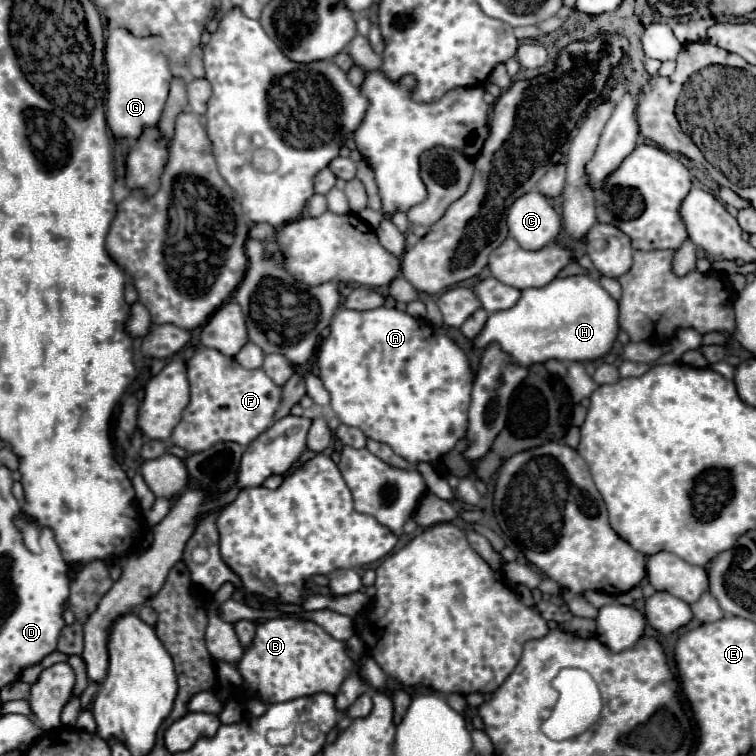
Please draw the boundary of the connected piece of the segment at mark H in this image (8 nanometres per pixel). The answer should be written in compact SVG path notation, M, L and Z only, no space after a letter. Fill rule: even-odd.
M569 276L569 278L555 278L551 284L543 288L527 288L521 290L521 298L513 308L499 310L489 314L483 330L473 338L473 346L485 350L491 344L499 344L501 350L511 358L515 366L529 368L531 364L545 364L547 360L555 358L561 362L585 362L597 360L609 352L613 340L617 336L619 308L617 302L599 286L597 280L589 276Z

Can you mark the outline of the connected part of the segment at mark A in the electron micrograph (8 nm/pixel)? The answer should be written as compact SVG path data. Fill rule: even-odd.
M339 308L331 320L329 326L329 338L323 340L321 350L319 350L319 378L323 380L327 392L331 394L331 408L339 416L339 420L347 426L361 428L367 438L373 438L377 442L385 442L387 446L393 448L395 454L405 458L407 462L435 462L441 454L449 452L459 438L465 436L467 430L467 410L469 410L469 400L471 400L471 386L473 386L473 374L469 368L469 360L465 352L451 342L441 330L433 328L427 320L423 318L413 318L407 312L399 312L395 308L373 308L373 310L349 310L349 308Z

